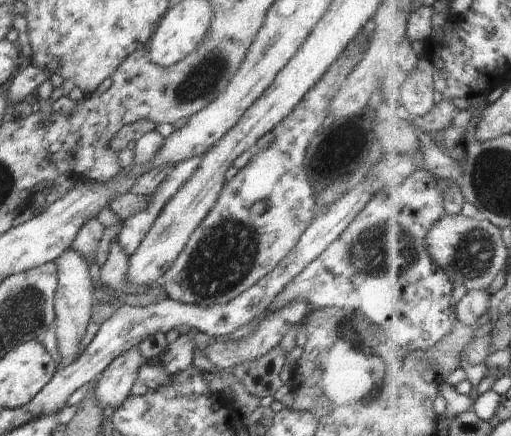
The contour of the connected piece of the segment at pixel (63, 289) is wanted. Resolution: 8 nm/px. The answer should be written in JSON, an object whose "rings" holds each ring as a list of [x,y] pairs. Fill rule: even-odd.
{"rings":[[[70,247],[56,259],[58,269],[57,288],[54,296],[55,321],[54,330],[57,337],[57,353],[60,353],[61,362],[58,368],[65,368],[74,363],[82,351],[82,338],[86,327],[90,323],[93,305],[96,303],[93,296],[93,283],[90,278],[87,261]]]}

